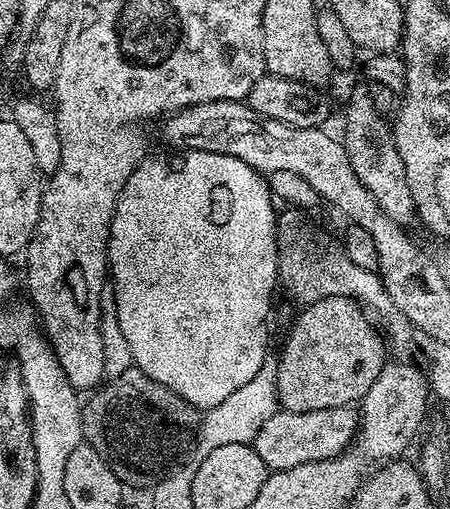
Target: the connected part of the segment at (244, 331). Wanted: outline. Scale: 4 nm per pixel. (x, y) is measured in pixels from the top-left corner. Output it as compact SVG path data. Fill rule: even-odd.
M181 151L142 159L141 164L127 177L123 193L117 198L117 208L109 226L109 249L107 252L107 271L111 276L111 286L119 309L119 329L127 336L131 357L136 367L147 377L159 381L171 389L187 403L198 409L208 409L219 405L219 401L231 397L235 389L247 385L255 373L265 363L269 351L269 327L261 310L273 299L273 286L279 283L277 274L277 217L273 211L275 200L270 192L264 174L255 170L238 157L221 156L219 153L201 151Z

